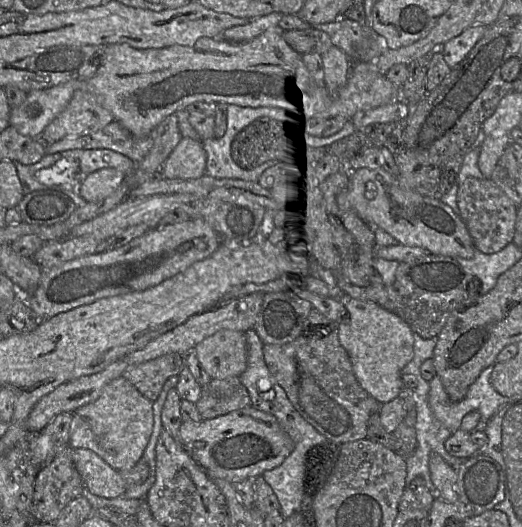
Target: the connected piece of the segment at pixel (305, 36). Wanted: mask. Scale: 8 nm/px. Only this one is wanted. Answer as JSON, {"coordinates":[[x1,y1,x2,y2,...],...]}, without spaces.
{"coordinates":[[316,28,284,31,282,35,285,42,302,56,309,53,322,55,333,46,331,37]]}

